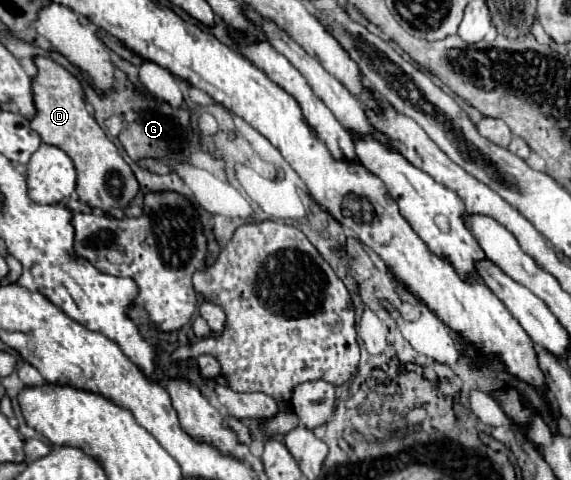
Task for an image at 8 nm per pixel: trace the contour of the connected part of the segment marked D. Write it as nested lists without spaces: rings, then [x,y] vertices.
[[[37,57],[35,65],[39,69],[37,77],[33,79],[37,115],[31,121],[31,129],[39,133],[43,143],[55,145],[71,157],[77,169],[79,201],[83,201],[91,209],[101,209],[107,215],[111,209],[127,209],[139,191],[139,181],[135,179],[125,159],[119,155],[115,143],[107,139],[105,131],[87,111],[85,95],[79,81],[51,59]]]

